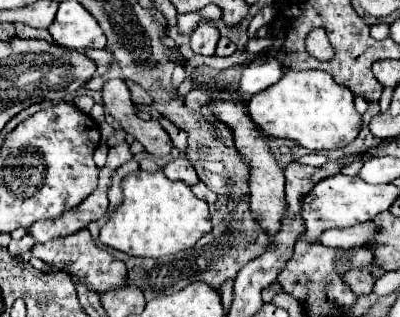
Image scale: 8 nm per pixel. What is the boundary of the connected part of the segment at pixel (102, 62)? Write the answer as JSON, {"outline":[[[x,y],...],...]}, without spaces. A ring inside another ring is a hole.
{"outline":[[[101,49],[101,51],[81,51],[81,53],[89,55],[99,65],[99,75],[103,75],[109,69],[109,65],[113,63],[113,55],[107,49]]]}

